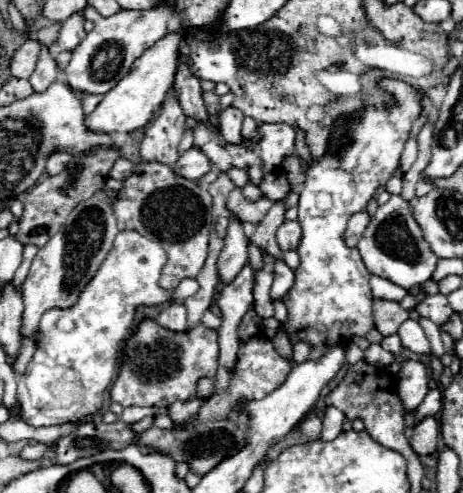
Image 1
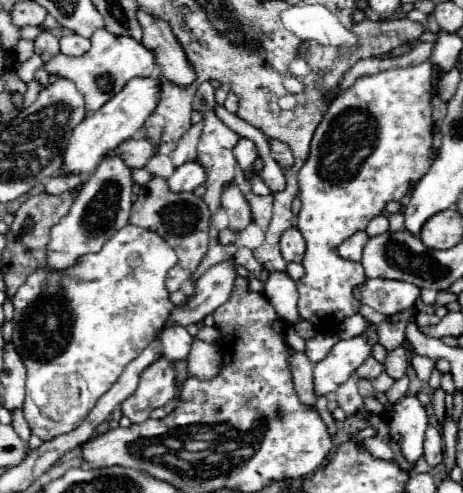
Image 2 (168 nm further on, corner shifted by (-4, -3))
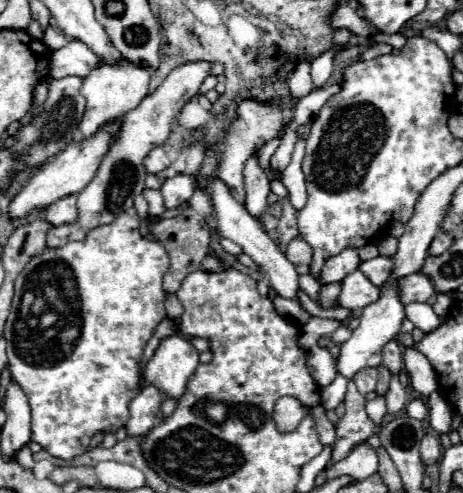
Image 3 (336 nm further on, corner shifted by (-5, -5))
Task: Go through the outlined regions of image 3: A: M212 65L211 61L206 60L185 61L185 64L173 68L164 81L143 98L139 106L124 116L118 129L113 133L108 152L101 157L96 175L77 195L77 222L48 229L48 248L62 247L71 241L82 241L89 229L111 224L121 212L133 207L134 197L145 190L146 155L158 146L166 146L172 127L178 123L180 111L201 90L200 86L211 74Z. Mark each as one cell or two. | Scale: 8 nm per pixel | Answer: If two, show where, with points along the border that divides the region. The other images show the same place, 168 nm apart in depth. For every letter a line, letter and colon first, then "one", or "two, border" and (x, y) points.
A: one

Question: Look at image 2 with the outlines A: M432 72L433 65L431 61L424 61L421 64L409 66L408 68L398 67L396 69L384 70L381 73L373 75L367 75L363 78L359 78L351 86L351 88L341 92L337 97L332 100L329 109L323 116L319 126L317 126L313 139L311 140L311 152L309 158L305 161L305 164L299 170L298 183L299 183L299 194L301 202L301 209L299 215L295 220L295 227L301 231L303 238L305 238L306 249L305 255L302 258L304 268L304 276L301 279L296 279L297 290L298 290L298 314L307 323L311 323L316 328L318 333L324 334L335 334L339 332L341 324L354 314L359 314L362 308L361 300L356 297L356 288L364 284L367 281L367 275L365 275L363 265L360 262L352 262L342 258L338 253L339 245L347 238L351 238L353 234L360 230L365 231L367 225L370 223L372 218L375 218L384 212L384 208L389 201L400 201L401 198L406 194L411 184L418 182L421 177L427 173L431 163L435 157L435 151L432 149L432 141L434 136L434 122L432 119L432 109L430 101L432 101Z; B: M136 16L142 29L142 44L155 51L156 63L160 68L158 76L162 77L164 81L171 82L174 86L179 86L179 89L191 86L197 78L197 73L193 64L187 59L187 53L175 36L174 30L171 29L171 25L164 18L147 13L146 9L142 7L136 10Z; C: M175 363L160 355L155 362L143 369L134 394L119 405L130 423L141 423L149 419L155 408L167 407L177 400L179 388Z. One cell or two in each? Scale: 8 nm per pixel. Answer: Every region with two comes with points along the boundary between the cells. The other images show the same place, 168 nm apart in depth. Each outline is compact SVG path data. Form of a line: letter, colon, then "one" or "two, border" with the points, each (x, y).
A: one
B: one
C: one

